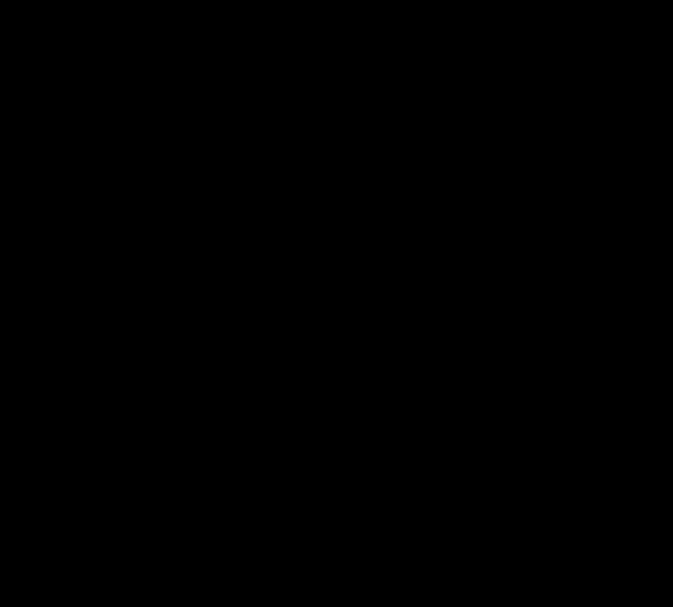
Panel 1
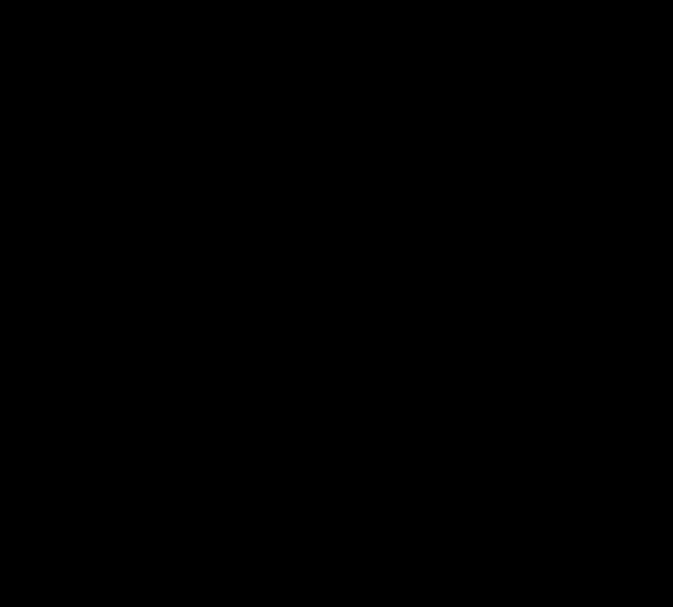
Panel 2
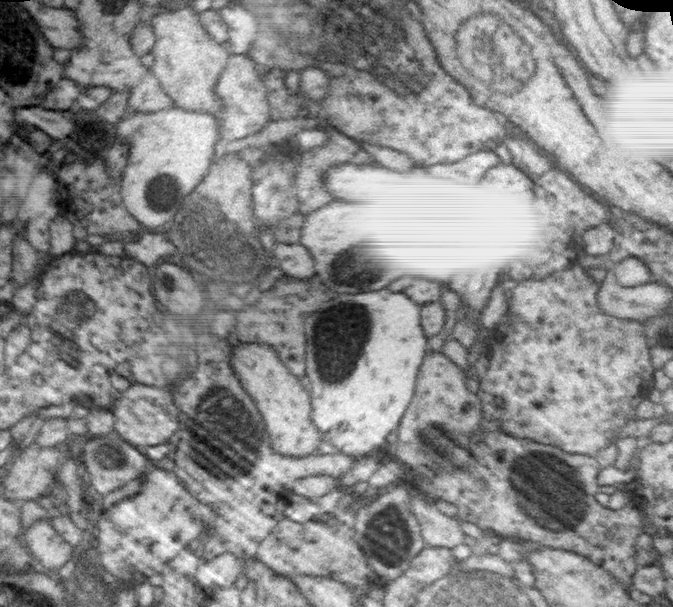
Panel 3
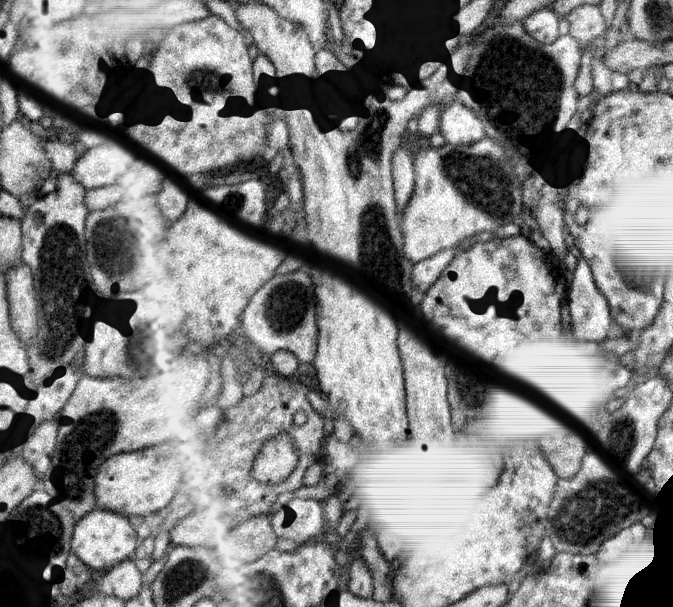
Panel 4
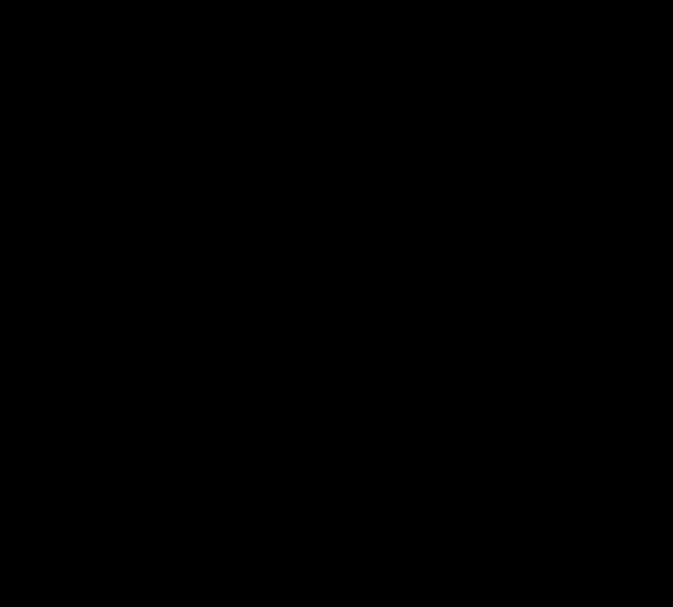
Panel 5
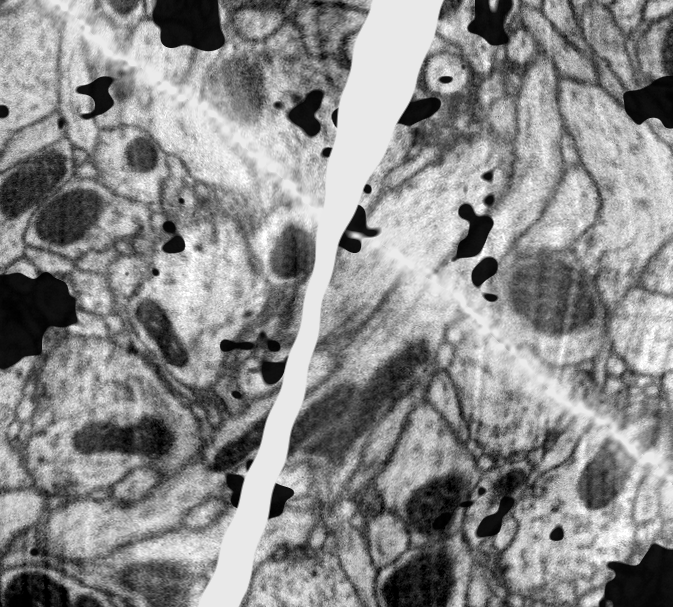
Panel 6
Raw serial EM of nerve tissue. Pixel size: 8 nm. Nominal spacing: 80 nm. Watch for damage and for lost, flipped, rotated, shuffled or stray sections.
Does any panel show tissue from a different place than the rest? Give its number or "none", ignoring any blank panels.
3

